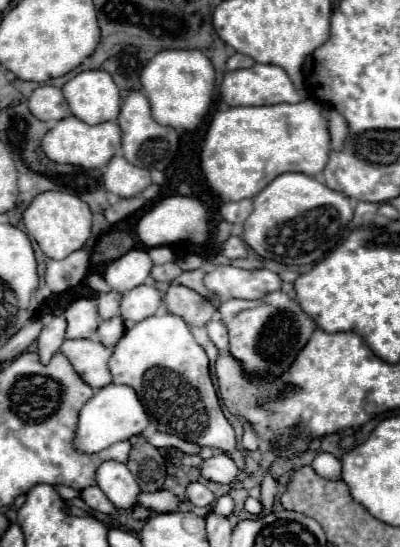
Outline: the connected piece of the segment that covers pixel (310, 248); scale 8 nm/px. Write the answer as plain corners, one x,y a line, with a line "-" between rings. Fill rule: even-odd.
282,173
254,199
254,211
244,221
242,239
264,259
284,265
310,265
334,251
354,217
352,203
346,195
328,189
304,173
-
316,209
316,215
304,215

